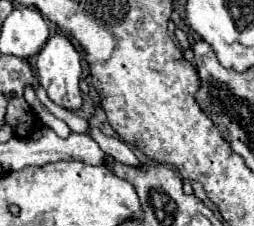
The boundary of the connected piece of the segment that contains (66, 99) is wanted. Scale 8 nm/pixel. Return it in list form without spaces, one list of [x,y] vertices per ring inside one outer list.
[[[58,33],[46,41],[36,57],[36,69],[40,85],[56,105],[64,109],[80,109],[80,53],[64,33]]]

